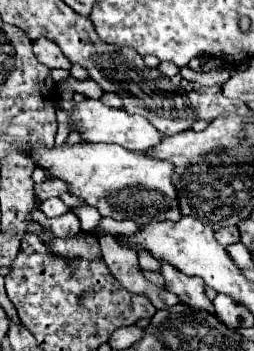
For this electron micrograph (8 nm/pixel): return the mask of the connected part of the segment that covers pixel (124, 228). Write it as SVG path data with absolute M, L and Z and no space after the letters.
M100 219L98 227L94 229L94 235L100 237L104 233L108 235L134 235L138 231L138 225L134 221L112 221L112 219Z

